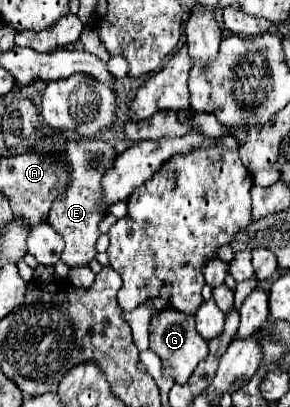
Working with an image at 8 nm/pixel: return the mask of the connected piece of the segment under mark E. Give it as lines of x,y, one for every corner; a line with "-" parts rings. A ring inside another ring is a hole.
85,139
83,141
67,141
65,147
67,147
65,161
67,161
67,171
71,175
71,185
67,187
65,193
61,193
55,199
47,223
55,231
59,231
65,239
65,251
63,251
61,259
69,267
83,267
83,265
89,265
97,255
95,243
97,243
97,237
101,235
97,225
105,215
99,211
99,203
103,199
99,181
101,181
103,173
113,167
117,153
105,141
85,141

